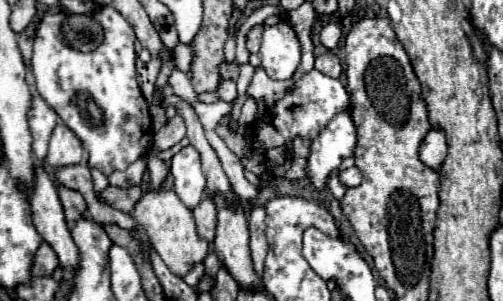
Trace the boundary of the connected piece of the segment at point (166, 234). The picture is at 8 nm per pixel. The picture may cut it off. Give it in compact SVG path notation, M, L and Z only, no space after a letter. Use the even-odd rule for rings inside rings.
M159 189L159 191L145 193L137 201L137 205L133 209L133 217L143 227L143 231L149 235L151 245L161 255L161 259L165 261L165 265L177 277L185 277L195 263L201 263L207 257L209 243L203 241L203 239L199 239L191 211L181 203L181 199L173 191Z

